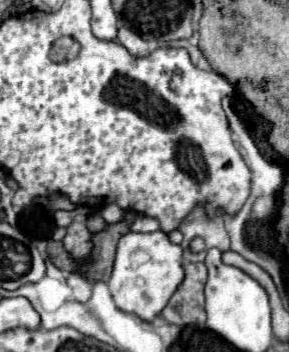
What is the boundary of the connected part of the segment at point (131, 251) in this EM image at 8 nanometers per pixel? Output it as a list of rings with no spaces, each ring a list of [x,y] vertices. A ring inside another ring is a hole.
[[[125,233],[117,243],[117,257],[115,267],[109,279],[109,291],[113,295],[115,305],[121,311],[135,313],[143,321],[151,321],[161,313],[167,305],[169,297],[175,293],[179,283],[183,281],[183,257],[181,247],[173,245],[167,239],[167,233]]]

